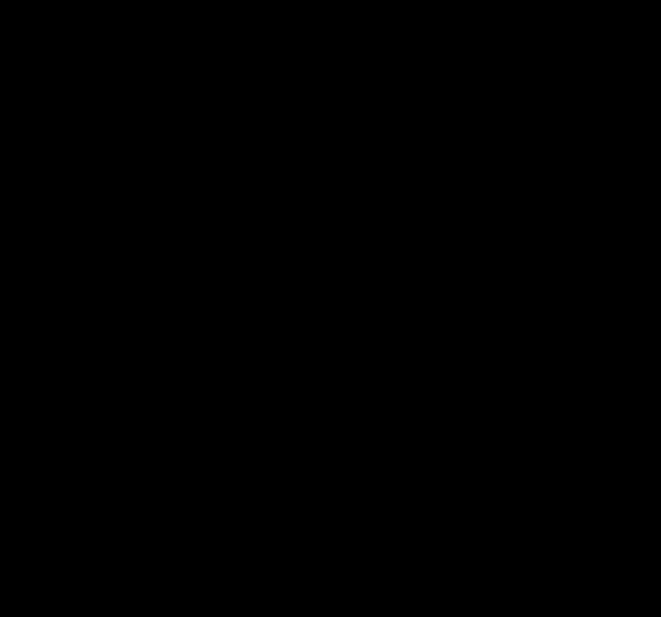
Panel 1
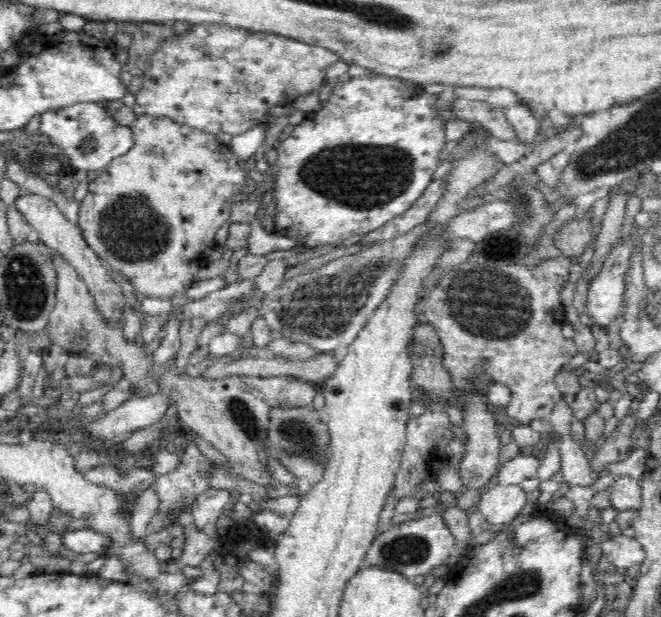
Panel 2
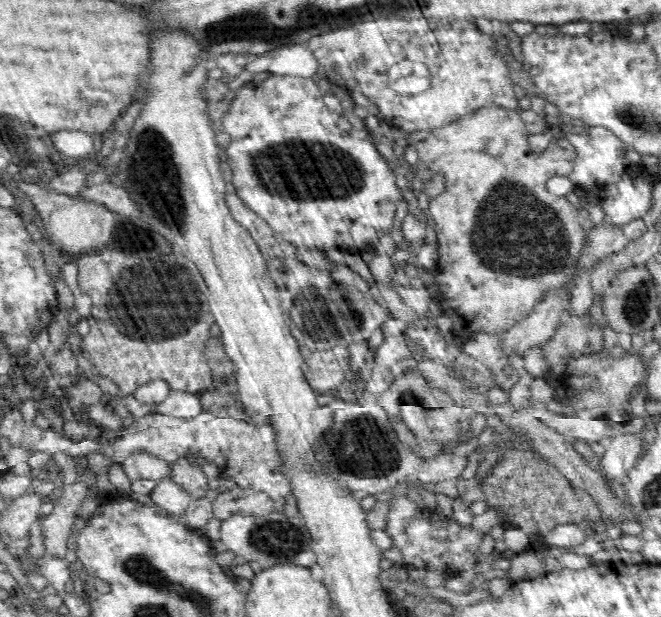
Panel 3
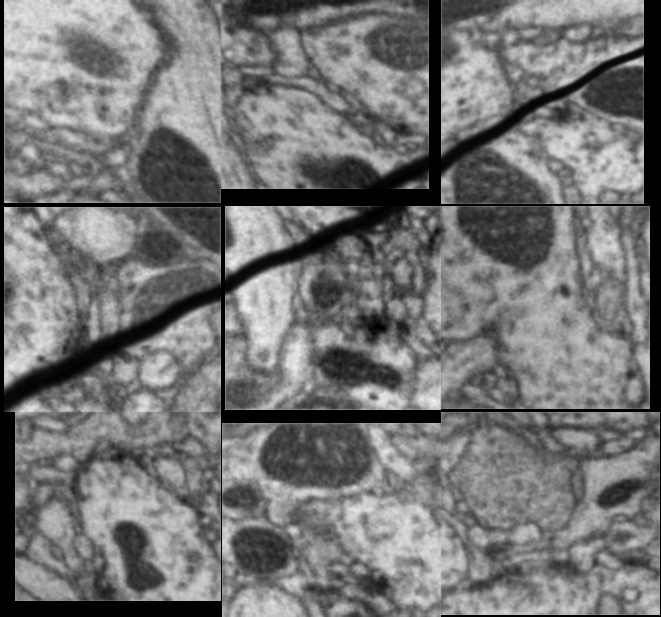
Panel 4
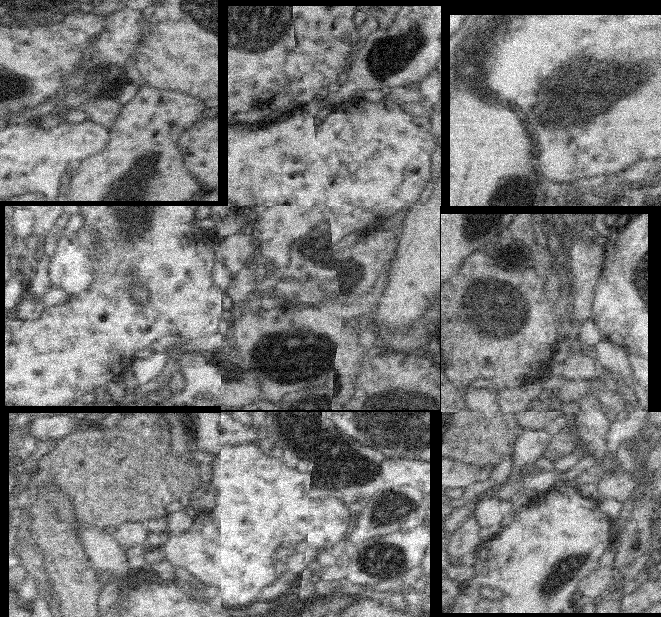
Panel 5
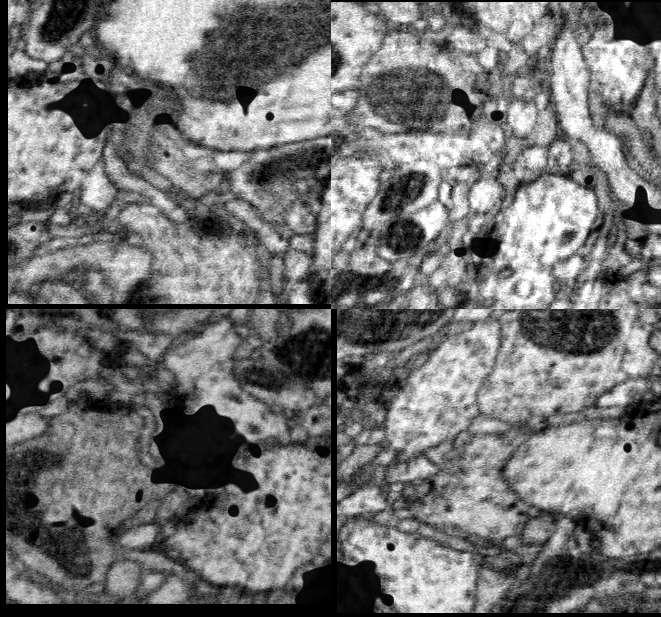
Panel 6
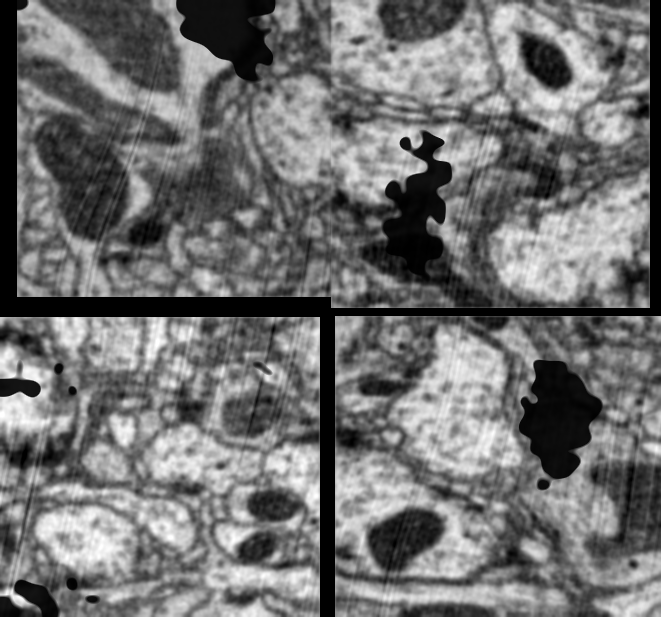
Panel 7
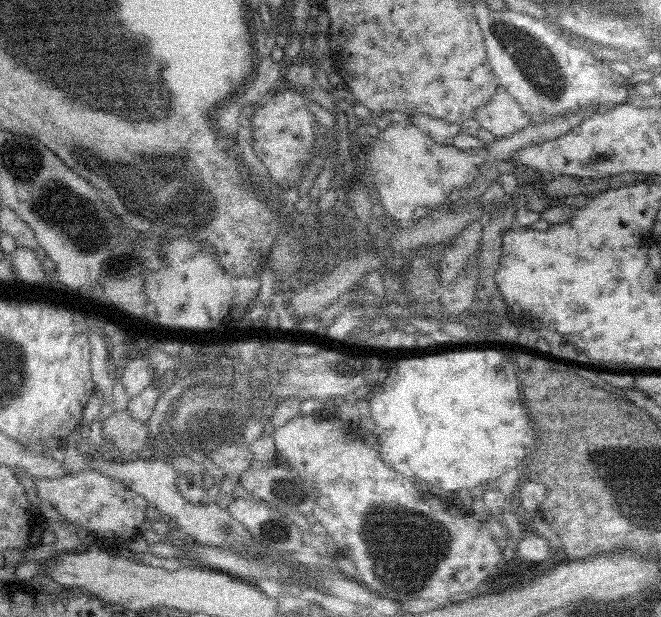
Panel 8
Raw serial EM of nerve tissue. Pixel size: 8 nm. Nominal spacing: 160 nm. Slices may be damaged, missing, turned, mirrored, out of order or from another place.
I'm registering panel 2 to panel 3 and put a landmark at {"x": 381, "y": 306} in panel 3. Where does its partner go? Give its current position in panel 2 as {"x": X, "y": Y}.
{"x": 263, "y": 303}

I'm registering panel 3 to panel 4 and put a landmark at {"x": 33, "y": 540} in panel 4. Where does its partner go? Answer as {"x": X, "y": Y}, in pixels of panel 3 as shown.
{"x": 19, "y": 571}

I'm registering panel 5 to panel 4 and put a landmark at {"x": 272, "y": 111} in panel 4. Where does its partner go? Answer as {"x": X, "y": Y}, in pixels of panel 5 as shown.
{"x": 392, "y": 129}

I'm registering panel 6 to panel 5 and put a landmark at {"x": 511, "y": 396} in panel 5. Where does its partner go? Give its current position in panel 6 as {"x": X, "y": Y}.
{"x": 516, "y": 60}

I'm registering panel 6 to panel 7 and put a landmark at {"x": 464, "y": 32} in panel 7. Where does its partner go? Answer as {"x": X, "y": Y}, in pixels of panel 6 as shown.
{"x": 527, "y": 344}

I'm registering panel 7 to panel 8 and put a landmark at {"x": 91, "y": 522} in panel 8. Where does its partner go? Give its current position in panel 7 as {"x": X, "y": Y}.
{"x": 79, "y": 553}

